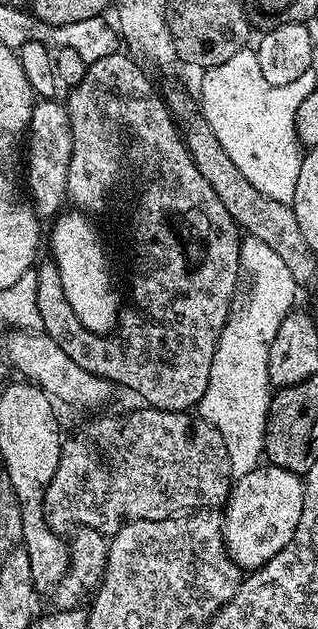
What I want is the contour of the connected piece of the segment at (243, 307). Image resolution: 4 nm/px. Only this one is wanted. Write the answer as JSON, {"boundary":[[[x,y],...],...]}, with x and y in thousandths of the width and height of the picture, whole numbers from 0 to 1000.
{"boundary":[[[780,375],[758,383],[755,426],[764,440],[774,444],[774,455],[780,448],[780,469],[774,469],[767,475],[761,475],[764,472],[752,475],[748,485],[717,501],[717,514],[698,521],[692,539],[686,541],[686,553],[673,560],[673,579],[660,579],[660,610],[648,610],[648,623],[635,630],[623,647],[626,663],[645,665],[651,671],[673,674],[673,680],[686,680],[686,687],[698,687],[698,701],[711,706],[711,725],[723,725],[723,744],[730,746],[733,762],[758,760],[786,750],[799,750],[805,742],[821,739],[824,730],[833,727],[830,701],[836,700],[836,668],[843,666],[843,650],[855,641],[855,628],[862,625],[862,615],[855,609],[843,606],[849,547],[862,547],[862,534],[874,534],[874,521],[887,515],[887,509],[899,509],[899,502],[915,499],[934,485],[931,461],[937,461],[937,450],[925,445],[925,439],[912,439],[912,432],[899,426],[899,418],[881,412],[874,401],[862,401],[862,394],[846,394],[836,388],[824,388],[824,382],[811,382],[808,378]]]}

